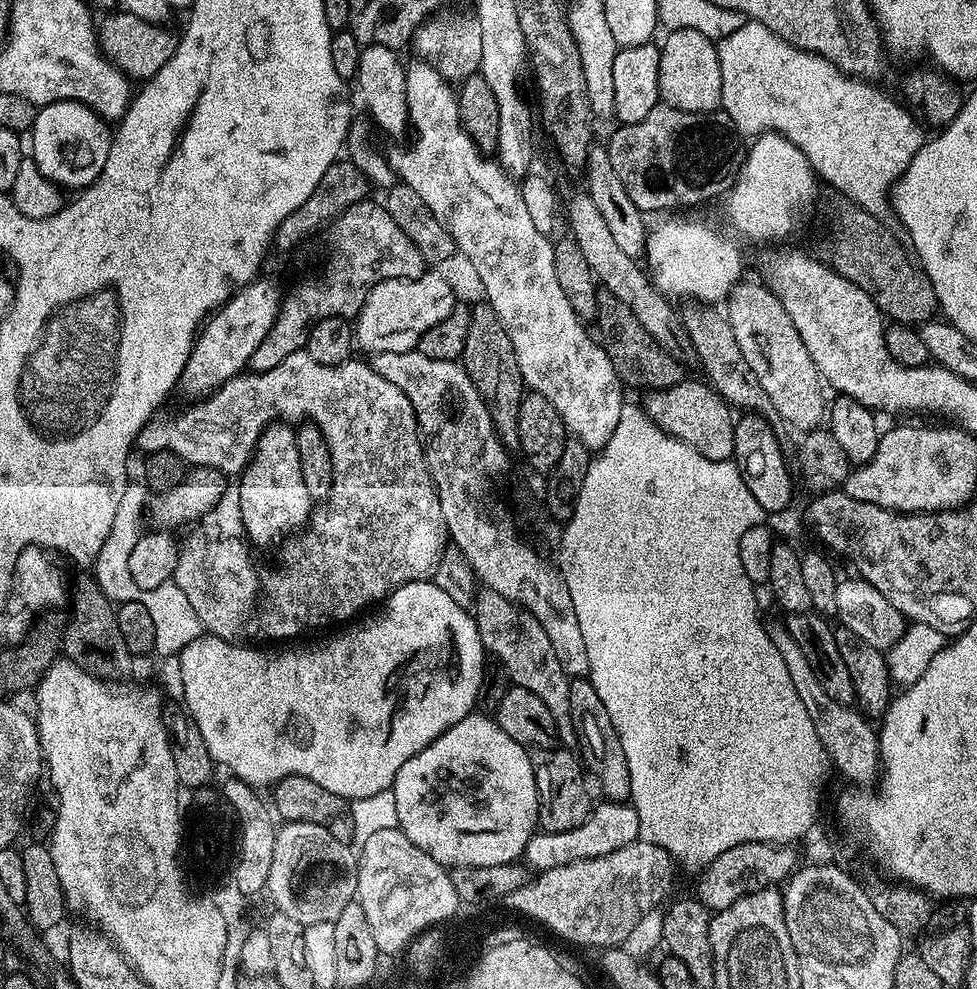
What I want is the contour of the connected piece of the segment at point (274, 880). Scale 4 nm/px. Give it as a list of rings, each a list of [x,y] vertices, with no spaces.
[[[284,822],[277,827],[274,838],[274,859],[270,862],[270,878],[268,879],[267,895],[272,895],[275,911],[294,918],[299,924],[318,922],[334,922],[342,910],[356,899],[358,886],[358,856],[348,849],[343,840],[334,838],[330,830],[322,826],[314,826],[310,822]]]

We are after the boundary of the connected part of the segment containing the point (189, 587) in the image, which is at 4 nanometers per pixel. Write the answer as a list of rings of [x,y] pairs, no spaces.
[[[204,526],[193,527],[189,531],[193,532],[179,545],[174,583],[186,594],[190,606],[194,606],[194,614],[198,614],[205,633],[236,642],[247,630],[248,619],[251,616],[253,619],[257,611],[262,580],[258,572],[256,576],[249,545],[239,535],[231,536],[224,528],[200,527]]]

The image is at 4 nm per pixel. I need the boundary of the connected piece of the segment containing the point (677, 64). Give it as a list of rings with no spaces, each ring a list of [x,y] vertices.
[[[676,30],[668,32],[665,35],[664,42],[660,44],[660,56],[659,56],[659,68],[658,68],[658,86],[661,103],[674,106],[675,109],[686,110],[687,112],[712,112],[717,111],[720,108],[721,92],[722,92],[722,76],[721,76],[721,63],[718,62],[717,45],[715,41],[712,41],[704,34],[698,32],[698,30]]]

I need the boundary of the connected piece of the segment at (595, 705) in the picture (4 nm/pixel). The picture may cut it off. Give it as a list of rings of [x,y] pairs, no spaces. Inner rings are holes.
[[[576,678],[570,683],[570,714],[572,725],[576,731],[578,755],[586,769],[587,775],[596,779],[596,784],[605,792],[612,802],[624,802],[630,797],[630,766],[626,766],[626,754],[622,754],[622,742],[618,742],[618,734],[610,722],[610,714],[606,714],[606,705],[598,698],[598,690],[587,678]]]

